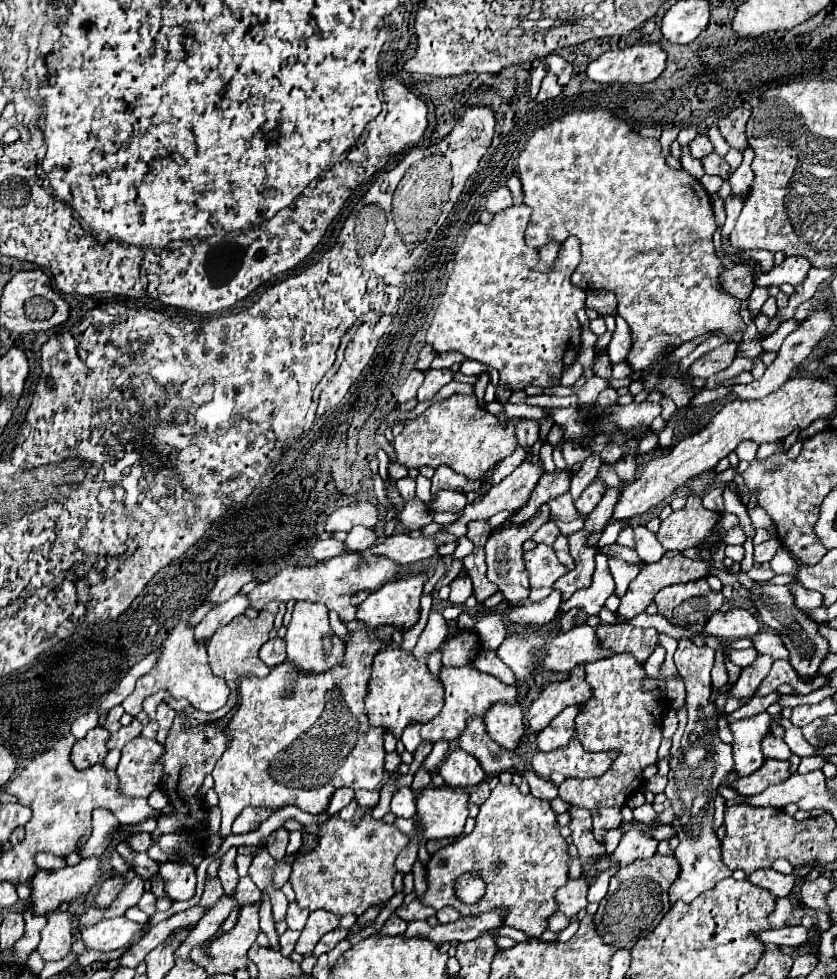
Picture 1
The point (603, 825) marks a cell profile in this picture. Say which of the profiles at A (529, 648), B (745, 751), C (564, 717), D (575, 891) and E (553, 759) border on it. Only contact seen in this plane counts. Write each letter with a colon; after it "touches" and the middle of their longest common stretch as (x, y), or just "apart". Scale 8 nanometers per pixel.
A: touches (600, 660)
B: apart
C: touches (574, 721)
D: apart
E: touches (594, 751)

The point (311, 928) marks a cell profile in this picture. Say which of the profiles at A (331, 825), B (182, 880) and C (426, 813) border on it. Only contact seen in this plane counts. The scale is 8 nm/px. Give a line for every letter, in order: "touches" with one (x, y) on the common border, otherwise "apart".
A: touches (328, 910)
B: apart
C: apart

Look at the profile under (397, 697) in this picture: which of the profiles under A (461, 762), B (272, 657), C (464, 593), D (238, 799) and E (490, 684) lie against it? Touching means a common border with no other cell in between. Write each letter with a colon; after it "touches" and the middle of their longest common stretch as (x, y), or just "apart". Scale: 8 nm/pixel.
A: apart
B: apart
C: apart
D: touches (368, 694)
E: touches (430, 719)

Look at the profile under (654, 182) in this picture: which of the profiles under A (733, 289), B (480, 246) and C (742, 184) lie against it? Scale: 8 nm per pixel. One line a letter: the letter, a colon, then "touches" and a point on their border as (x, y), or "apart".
A: touches (723, 290)
B: touches (577, 264)
C: apart

